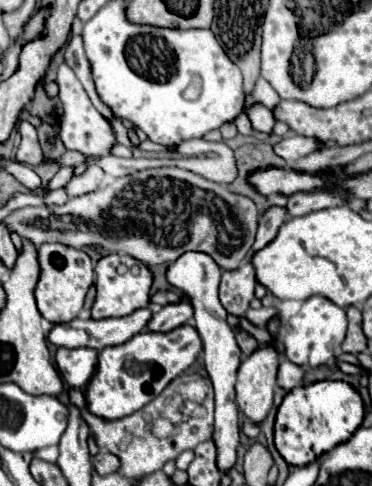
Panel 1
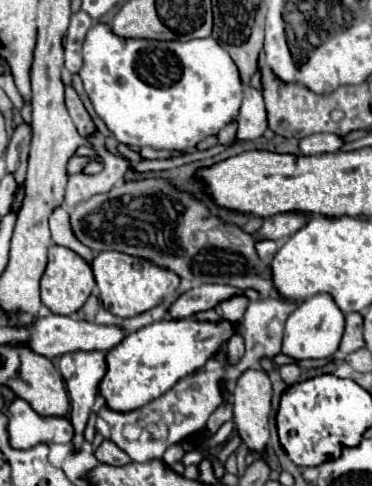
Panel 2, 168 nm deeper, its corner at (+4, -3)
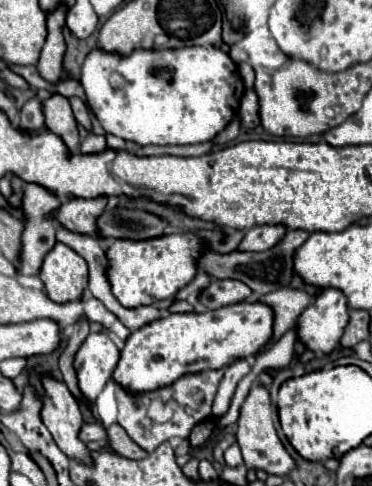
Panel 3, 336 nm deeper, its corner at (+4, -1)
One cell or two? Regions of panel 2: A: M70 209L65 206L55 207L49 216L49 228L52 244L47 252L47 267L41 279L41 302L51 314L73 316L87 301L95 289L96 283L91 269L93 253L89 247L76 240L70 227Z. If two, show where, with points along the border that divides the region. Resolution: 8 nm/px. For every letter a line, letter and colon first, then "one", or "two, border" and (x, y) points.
A: two, border (52, 243), (73, 250), (89, 263)

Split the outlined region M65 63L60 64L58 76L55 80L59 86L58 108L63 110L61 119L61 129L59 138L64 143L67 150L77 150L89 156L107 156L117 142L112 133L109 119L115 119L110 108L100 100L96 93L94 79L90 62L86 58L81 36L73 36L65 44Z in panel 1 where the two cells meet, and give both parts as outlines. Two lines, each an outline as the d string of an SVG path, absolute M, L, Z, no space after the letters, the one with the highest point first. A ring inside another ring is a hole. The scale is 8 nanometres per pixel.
M73 36L67 41L63 55L63 60L65 60L68 67L72 68L74 74L79 78L80 83L92 101L94 108L96 108L104 118L115 119L110 108L100 100L100 97L96 93L90 62L88 62L88 58L86 58L82 37Z
M66 63L60 64L57 69L58 76L55 80L59 86L58 108L63 110L61 119L61 129L59 129L59 138L64 143L67 150L77 150L89 156L107 156L117 142L112 133L109 119L104 118L92 105L88 94L84 91L79 78L74 74L72 68Z

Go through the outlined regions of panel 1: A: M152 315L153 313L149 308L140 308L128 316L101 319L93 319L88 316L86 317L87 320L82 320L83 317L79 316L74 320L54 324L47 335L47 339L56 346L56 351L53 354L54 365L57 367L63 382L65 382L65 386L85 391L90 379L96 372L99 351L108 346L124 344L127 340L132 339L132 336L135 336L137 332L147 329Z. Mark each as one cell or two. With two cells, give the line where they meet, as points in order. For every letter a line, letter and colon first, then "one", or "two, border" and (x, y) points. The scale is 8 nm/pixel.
A: two, border (56, 348), (60, 346), (68, 348), (92, 347), (98, 351)

